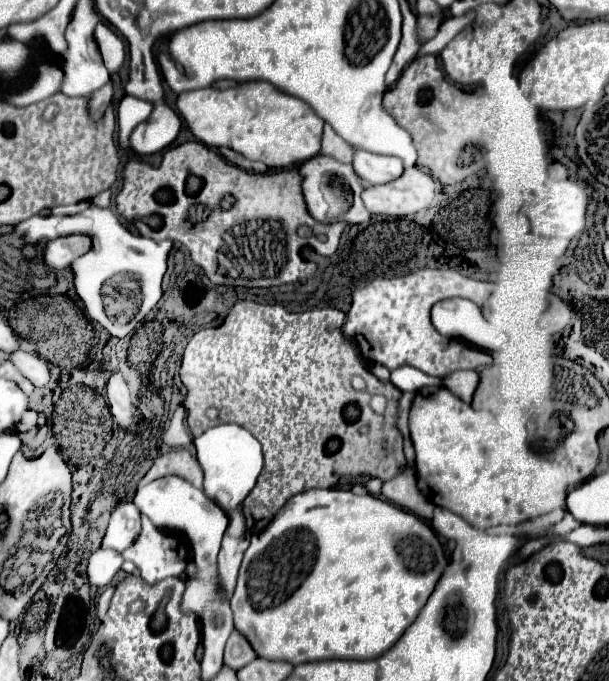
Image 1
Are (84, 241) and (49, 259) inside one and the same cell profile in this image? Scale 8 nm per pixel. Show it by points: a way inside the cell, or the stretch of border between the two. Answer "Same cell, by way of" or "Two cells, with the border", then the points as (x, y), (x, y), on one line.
Same cell, by way of (68, 256)

